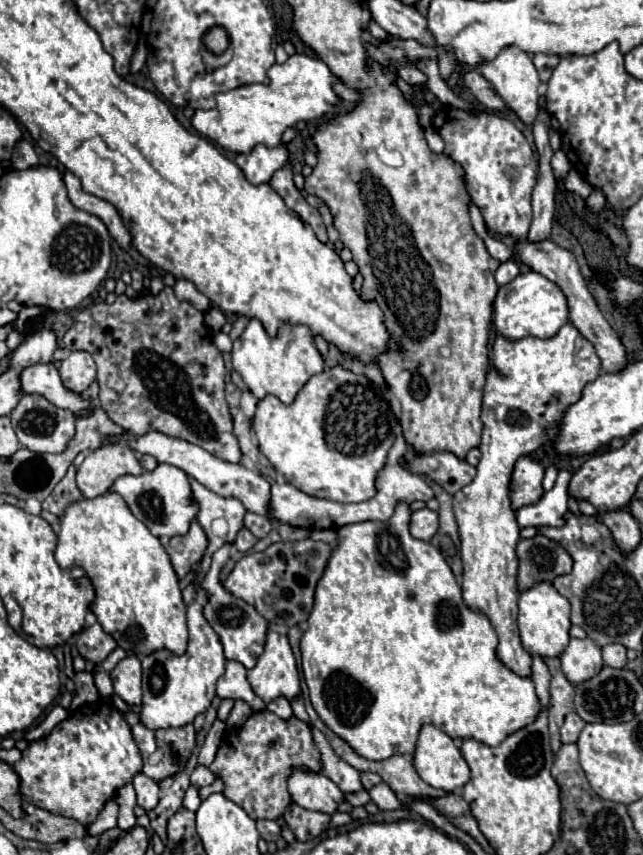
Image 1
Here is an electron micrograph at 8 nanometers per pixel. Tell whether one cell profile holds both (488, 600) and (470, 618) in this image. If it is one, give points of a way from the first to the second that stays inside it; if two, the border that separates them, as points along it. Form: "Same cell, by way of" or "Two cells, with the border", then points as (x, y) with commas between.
Two cells, with the border (460, 579), (463, 601), (469, 607), (483, 611), (489, 618), (493, 629), (497, 632), (499, 640), (497, 655), (503, 662)

